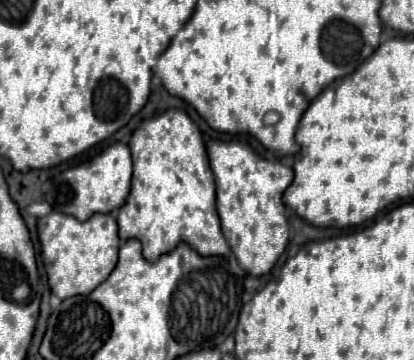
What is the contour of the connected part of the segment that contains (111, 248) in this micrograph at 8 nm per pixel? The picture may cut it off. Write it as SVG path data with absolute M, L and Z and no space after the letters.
M50 212L38 220L38 238L42 244L42 262L50 290L62 300L78 294L90 294L116 266L120 238L116 218L112 214L94 214L80 222L68 214Z

